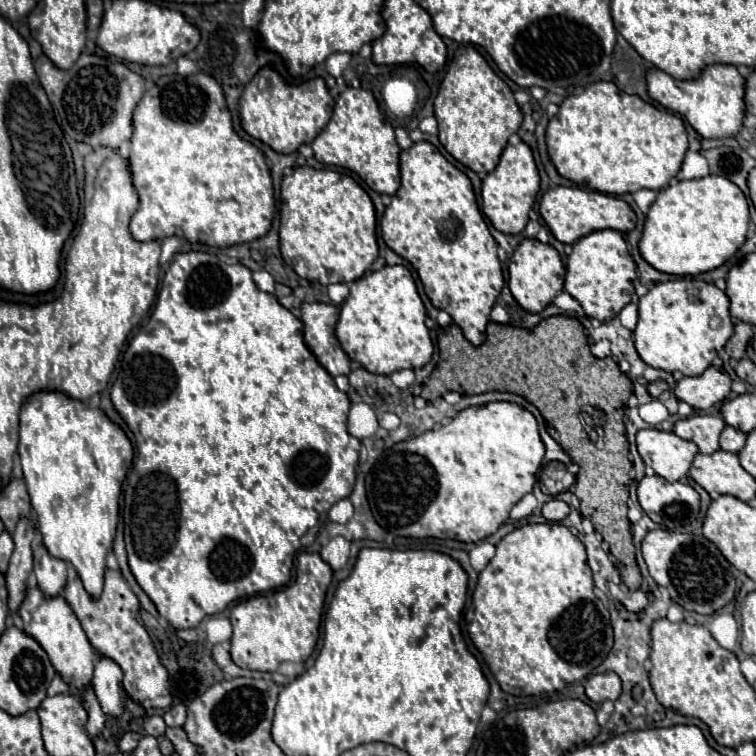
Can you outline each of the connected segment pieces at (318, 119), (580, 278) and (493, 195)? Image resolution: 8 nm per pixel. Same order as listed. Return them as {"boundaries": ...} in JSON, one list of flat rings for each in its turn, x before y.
{"boundaries":[[[263,68,255,74,255,80,247,84,239,100,239,118,241,128,271,146,279,154,293,154,301,144,311,144,313,138,329,124,333,114,333,98,327,90,325,100,325,82,315,78,299,86,285,84,285,80,271,68]],[[597,230,579,238,567,256,565,270,565,292,581,304,589,318,615,318,631,302,631,294,635,292,633,280,637,278,637,268,617,230]],[[519,142,517,146,507,144,497,168,483,178,483,188,481,188,483,214,489,218,495,230,503,234,519,234,529,220,529,210,535,202,537,192,539,192,539,172,531,148,523,142]]]}

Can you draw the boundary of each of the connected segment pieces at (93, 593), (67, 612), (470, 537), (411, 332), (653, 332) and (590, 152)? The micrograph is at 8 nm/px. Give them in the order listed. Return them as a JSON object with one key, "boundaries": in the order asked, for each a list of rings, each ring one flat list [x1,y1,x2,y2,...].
{"boundaries":[[[39,392,25,400,19,426,19,456,31,506,37,518,37,528,43,536,47,552,63,562,69,562,83,582,91,598,99,598,105,580,105,560,113,548,119,522,119,496,127,470,133,460,133,446,119,426,103,416,99,408,89,408,79,400,71,400,59,392]],[[31,586,27,590,27,596,25,596,21,608,19,608,19,616,23,620,23,632,41,644,41,648,47,652,55,672,69,686,69,692,83,696,83,690,91,688,97,656,95,656,79,620,71,612,69,604,61,596,47,600,37,586]],[[489,402,483,406,469,406,465,410,461,410,447,426,435,426,433,430,403,440,395,446,391,446,389,450,385,450,381,454,381,458,375,462,375,466,371,468,371,472,365,478,365,488,367,488,367,500,373,512,375,522,385,530,391,532,395,536,405,536,405,538,441,538,441,540,459,540,459,542,479,542,485,540,487,536,491,536,493,532,497,532,497,528,509,518,509,510,527,494,533,490,535,478,537,478,537,470,541,468,541,460,545,456,545,446,539,438,539,430,537,430,537,420,535,416,525,410,519,404,511,404,511,402]],[[385,266,349,284,349,296,341,304,335,336,353,362,371,374,389,376,397,370,421,368,431,360,433,342,425,318,425,306,411,272,405,266]],[[677,278,669,282,655,284,645,296,639,298,639,322,633,330,635,348,645,364,651,368,659,368,665,372,681,372,683,376,699,376,713,362,717,352,725,346,733,332,733,320,727,308,727,294,719,290,715,284,707,284,703,280]],[[595,82,579,96,567,96,561,104,561,112,553,116,545,132,547,152,557,172,577,184,587,184,593,190,605,194,633,194,641,188,659,192,679,172,683,156,687,152,687,132,683,120,653,104,643,102,637,96,621,92,613,82]]]}

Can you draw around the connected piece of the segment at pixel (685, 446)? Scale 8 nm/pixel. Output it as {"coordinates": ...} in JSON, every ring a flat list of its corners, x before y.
{"coordinates":[[657,428,637,432,637,450,645,466,653,468,655,474,669,482,677,482,681,476,687,476,693,456,699,452,693,442]]}

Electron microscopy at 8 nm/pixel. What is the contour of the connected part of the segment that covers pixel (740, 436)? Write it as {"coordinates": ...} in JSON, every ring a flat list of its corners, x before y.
{"coordinates":[[725,426,725,430,721,432,721,450,737,454,743,448,743,444,745,444,745,434,731,426]]}

